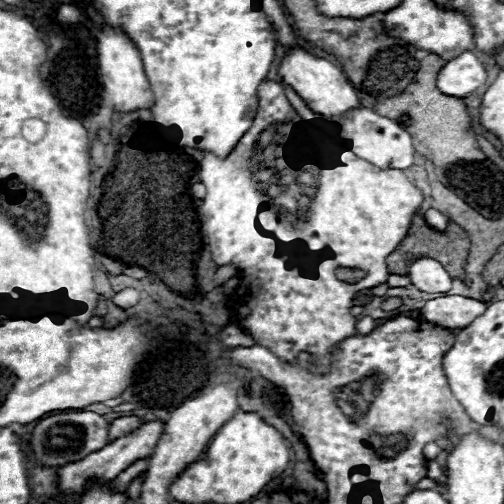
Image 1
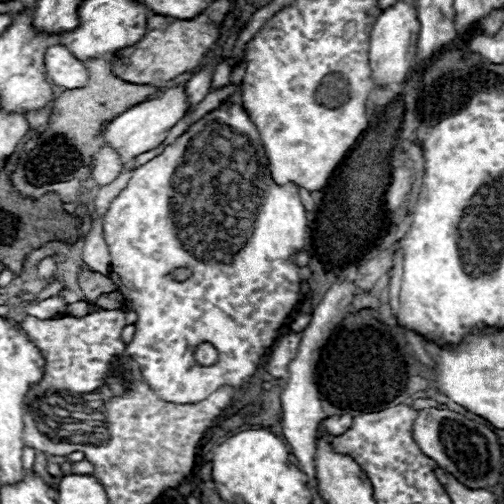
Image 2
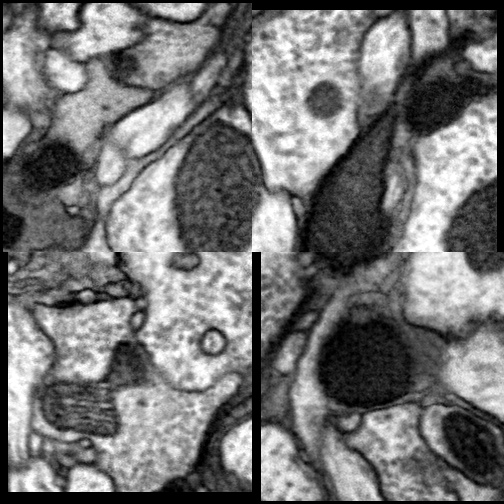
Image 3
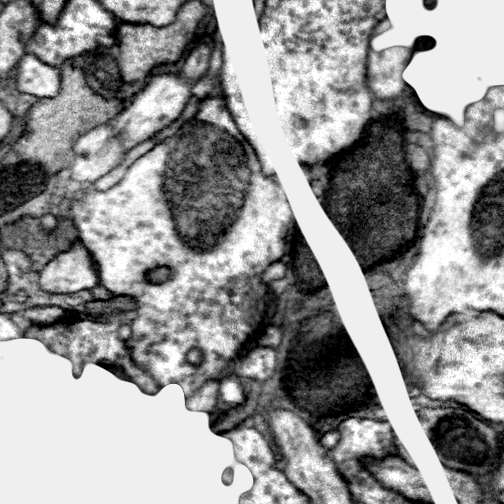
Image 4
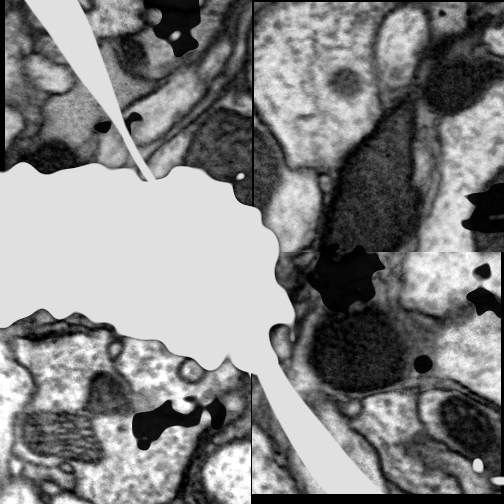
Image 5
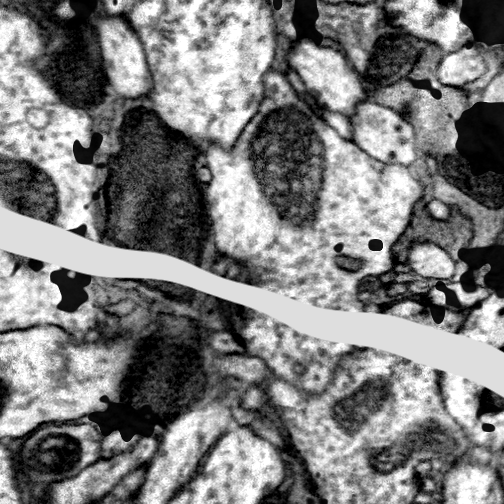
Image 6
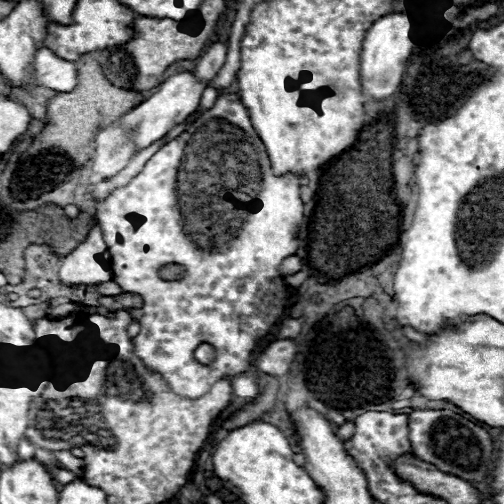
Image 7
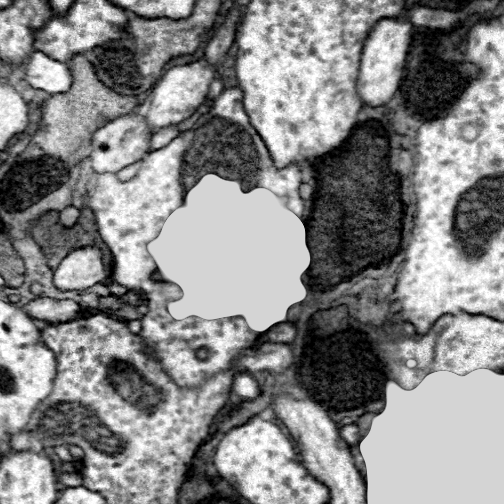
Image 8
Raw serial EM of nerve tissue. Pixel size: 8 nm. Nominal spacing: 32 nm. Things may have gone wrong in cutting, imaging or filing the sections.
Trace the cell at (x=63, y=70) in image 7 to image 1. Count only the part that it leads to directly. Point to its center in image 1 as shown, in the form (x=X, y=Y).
(x=462, y=76)

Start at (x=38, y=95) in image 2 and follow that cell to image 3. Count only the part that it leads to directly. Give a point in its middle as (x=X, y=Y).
(x=16, y=53)

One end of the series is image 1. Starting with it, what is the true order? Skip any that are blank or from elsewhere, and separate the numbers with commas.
1, 6, 8, 4, 7, 5, 3, 2

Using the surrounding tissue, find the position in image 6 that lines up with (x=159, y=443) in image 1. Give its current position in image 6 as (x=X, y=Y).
(x=154, y=457)

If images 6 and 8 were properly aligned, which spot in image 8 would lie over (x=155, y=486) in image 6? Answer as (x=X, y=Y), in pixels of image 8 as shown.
(x=343, y=472)

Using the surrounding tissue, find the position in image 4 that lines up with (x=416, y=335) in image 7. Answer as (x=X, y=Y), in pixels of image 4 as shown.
(x=425, y=332)

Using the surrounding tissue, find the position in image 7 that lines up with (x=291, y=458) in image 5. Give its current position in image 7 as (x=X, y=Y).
(x=309, y=458)

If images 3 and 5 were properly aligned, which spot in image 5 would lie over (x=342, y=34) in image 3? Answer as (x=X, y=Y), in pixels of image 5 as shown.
(x=361, y=19)

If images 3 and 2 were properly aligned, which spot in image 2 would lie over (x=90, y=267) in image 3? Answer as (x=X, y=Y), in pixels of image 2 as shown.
(x=83, y=279)

